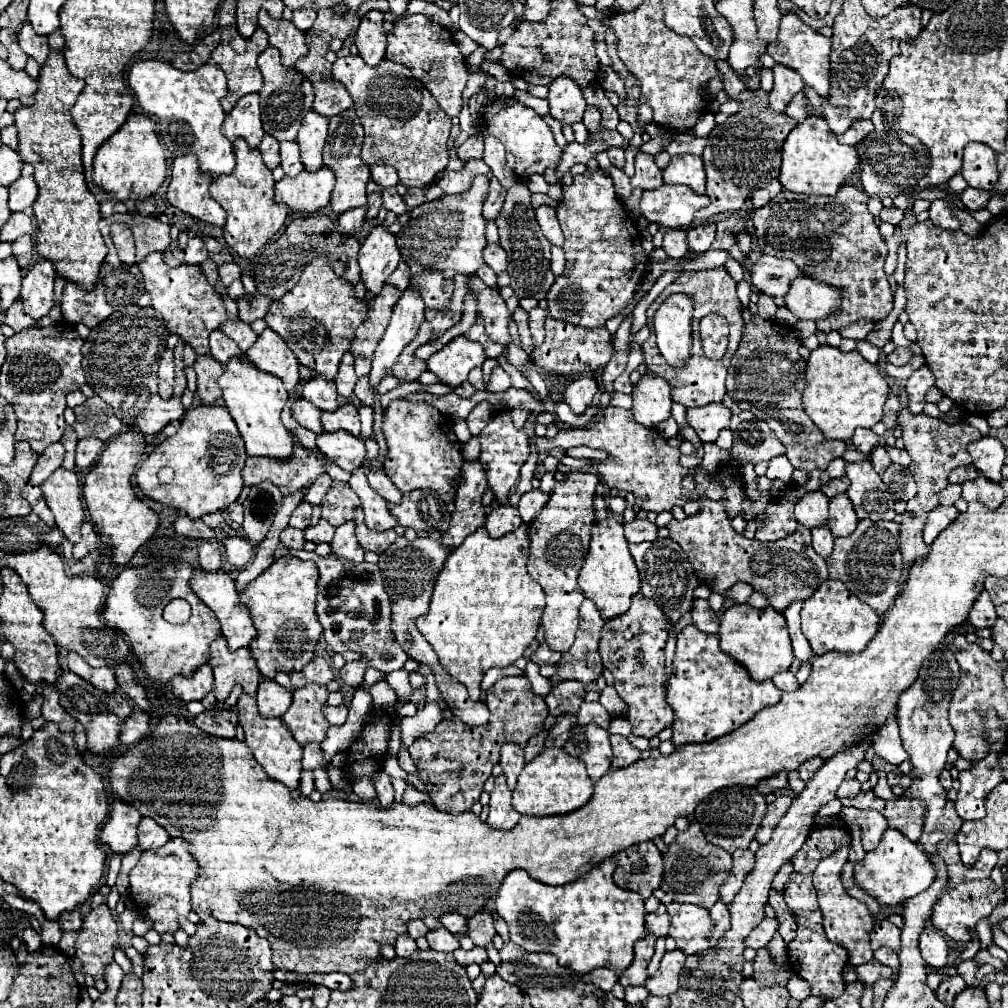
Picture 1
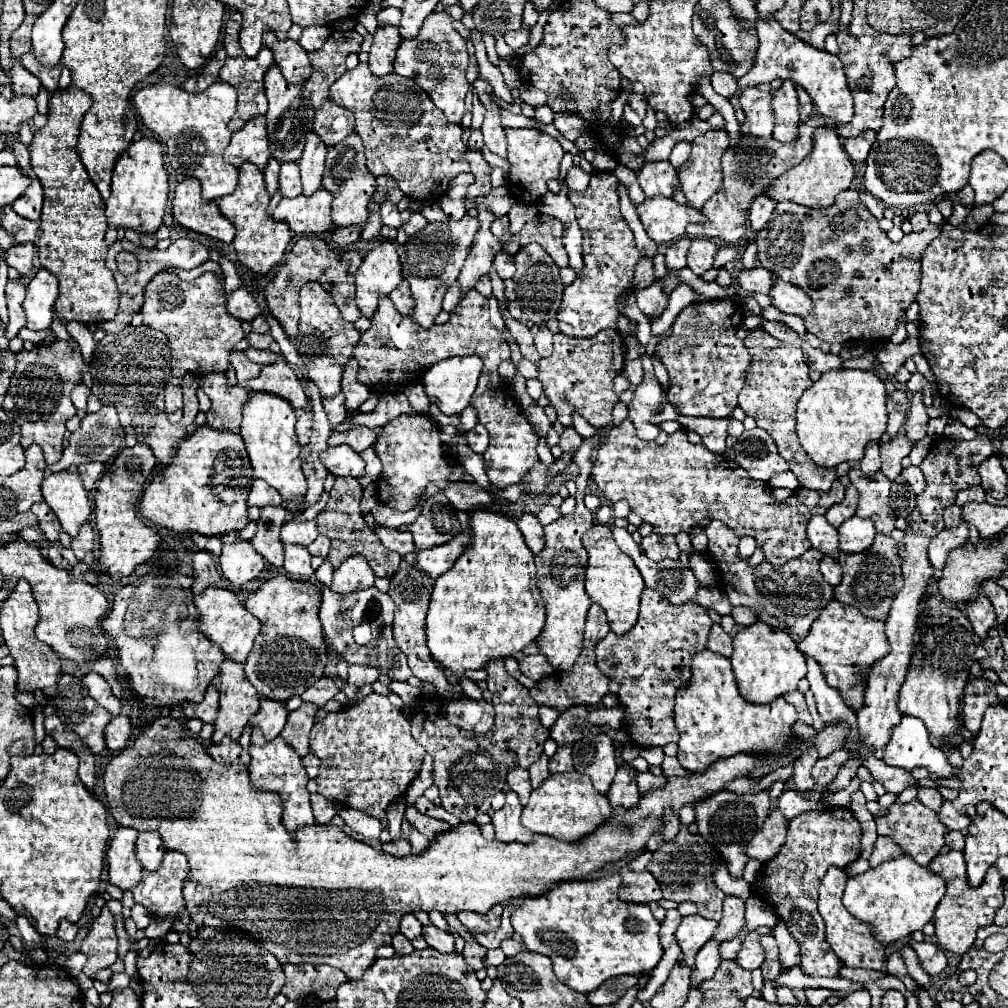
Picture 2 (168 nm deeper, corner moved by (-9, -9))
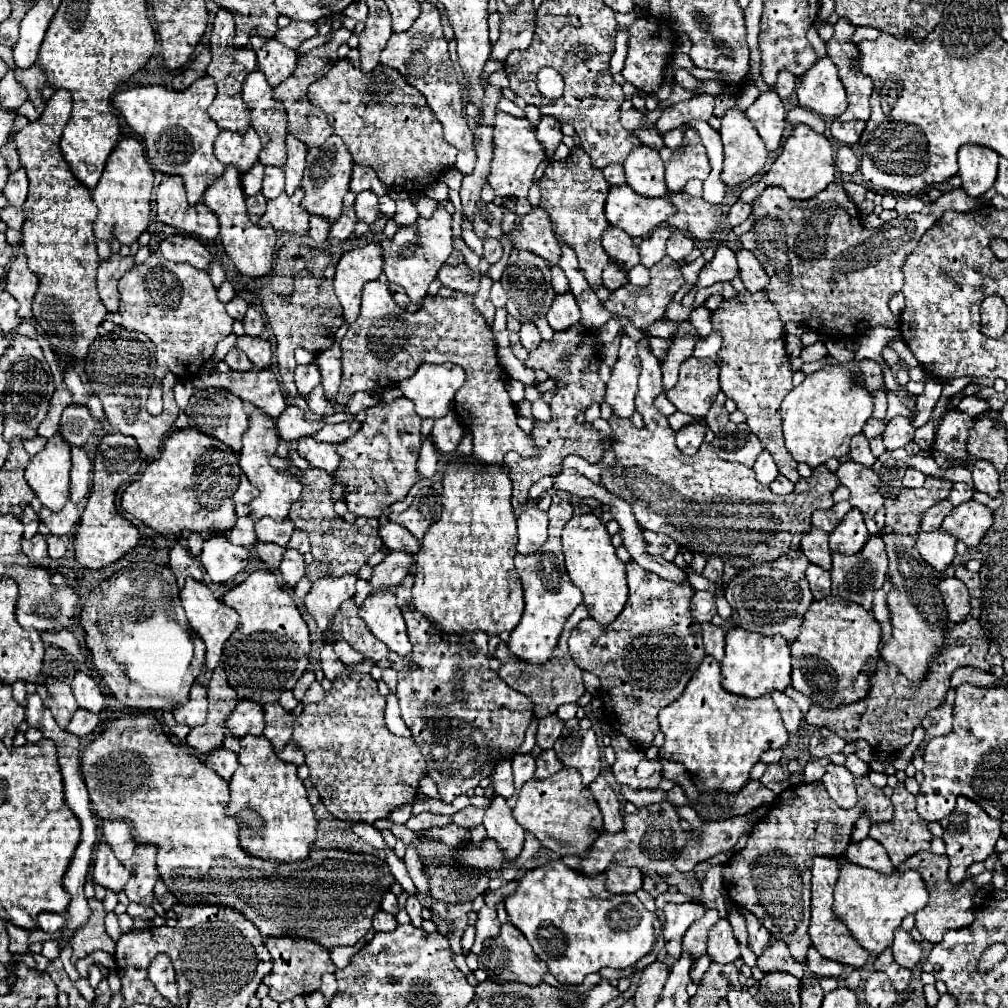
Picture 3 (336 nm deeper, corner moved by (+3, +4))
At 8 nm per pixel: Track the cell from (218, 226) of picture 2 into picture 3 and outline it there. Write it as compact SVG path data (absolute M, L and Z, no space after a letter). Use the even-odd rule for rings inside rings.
M167 177L155 193L157 219L169 227L175 227L183 235L195 235L203 239L215 239L219 235L217 217L203 205L191 207L185 199L185 185L181 177Z

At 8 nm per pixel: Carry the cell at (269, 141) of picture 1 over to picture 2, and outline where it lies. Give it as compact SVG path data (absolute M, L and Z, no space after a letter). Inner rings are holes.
M271 158L267 168L265 168L265 182L267 182L269 194L275 194L275 190L279 188L279 166L281 164L275 158Z

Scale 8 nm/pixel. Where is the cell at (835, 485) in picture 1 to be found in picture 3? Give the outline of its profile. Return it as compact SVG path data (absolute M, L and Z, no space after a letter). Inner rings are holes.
M849 501L837 503L829 511L815 511L811 523L813 523L813 527L817 527L825 533L833 533L833 529L841 523L841 517L845 517L851 509L853 509L853 505L849 505Z

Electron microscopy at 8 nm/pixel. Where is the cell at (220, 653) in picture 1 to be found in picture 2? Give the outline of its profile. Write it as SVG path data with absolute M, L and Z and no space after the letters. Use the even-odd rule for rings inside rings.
M225 658L221 666L219 680L221 706L215 720L215 734L211 740L219 742L223 736L239 740L249 718L259 710L259 694L255 686L245 678L243 664L229 662L229 658Z

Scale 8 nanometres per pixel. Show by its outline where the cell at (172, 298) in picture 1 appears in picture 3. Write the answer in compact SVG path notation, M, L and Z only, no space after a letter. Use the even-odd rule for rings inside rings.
M173 263L173 271L149 269L137 265L119 285L119 313L125 331L143 333L153 343L153 365L157 365L157 377L165 373L197 377L203 363L213 355L217 343L231 333L233 319L225 313L225 305L217 299L217 291L205 271L199 271L185 263Z

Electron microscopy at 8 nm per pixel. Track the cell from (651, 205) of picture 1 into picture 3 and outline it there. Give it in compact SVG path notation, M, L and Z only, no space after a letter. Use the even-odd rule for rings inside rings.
M629 185L611 187L605 201L605 217L609 225L623 229L631 237L647 237L673 213L675 207L665 197L641 197Z

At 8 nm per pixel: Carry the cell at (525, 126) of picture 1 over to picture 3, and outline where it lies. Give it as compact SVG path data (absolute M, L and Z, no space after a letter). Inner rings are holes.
M497 111L493 131L495 131L495 151L493 151L493 163L491 163L491 173L487 181L493 187L497 197L521 199L527 195L533 183L535 169L545 159L543 147L535 137L535 127L527 119L517 119L503 111Z

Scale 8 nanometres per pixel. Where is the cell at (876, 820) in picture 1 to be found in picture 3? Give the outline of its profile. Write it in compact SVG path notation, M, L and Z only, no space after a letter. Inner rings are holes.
M867 837L859 843L851 843L847 847L845 855L853 865L869 867L869 869L875 869L879 873L893 873L893 869L895 869L889 861L889 855L887 855L885 847L871 837Z

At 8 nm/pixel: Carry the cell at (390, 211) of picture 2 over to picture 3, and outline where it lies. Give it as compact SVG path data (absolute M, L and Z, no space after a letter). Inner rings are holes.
M371 191L357 193L357 199L355 199L355 213L357 213L357 219L359 219L359 221L371 225L371 223L379 217L377 195L371 193Z

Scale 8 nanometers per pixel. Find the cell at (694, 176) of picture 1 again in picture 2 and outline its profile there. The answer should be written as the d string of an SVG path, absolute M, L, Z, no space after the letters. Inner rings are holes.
M709 130L691 144L691 156L679 168L679 184L687 202L701 210L721 186L721 156L729 146L729 134L725 130Z

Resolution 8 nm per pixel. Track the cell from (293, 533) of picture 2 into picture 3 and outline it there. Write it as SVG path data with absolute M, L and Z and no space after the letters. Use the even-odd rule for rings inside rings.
M263 517L261 521L255 523L255 535L257 541L261 543L275 543L285 547L287 541L291 539L291 533L293 533L293 523L289 519L273 521L269 517Z

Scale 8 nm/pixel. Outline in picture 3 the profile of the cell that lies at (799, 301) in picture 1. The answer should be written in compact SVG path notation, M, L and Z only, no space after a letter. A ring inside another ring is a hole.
M737 249L735 255L737 255L737 265L741 267L741 281L745 283L747 291L751 293L763 291L769 283L769 277L761 267L761 263L757 261L757 257L745 249Z

